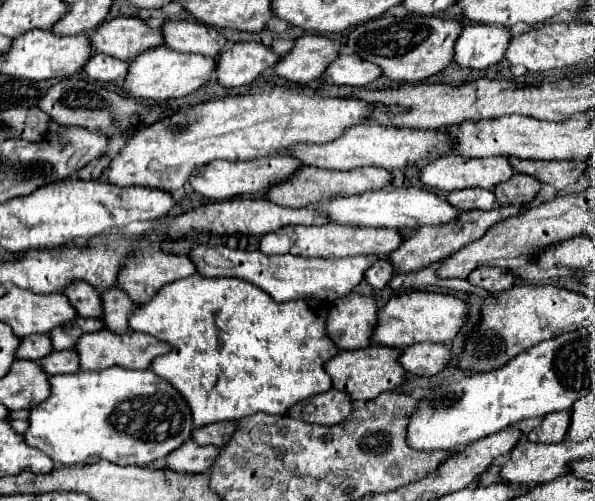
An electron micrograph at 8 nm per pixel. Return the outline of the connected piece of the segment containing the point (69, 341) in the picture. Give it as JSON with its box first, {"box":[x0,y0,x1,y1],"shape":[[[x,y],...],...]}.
{"box":[49,321,83,351],"shape":[[[69,321],[67,325],[59,327],[59,329],[53,329],[49,333],[51,337],[51,343],[55,345],[55,351],[61,351],[61,349],[73,349],[77,339],[83,335],[83,327],[77,323],[77,321]]]}

